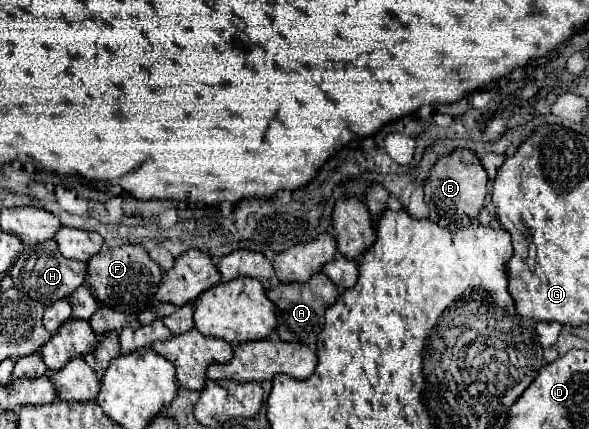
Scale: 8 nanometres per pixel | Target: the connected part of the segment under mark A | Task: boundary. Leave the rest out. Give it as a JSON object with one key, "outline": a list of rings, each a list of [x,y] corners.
{"outline":[[[319,273],[319,275],[311,275],[311,279],[307,283],[295,283],[295,285],[281,283],[277,287],[269,287],[265,293],[273,301],[275,313],[279,319],[279,327],[275,329],[275,335],[281,341],[297,341],[297,343],[305,343],[307,347],[315,349],[317,335],[325,323],[323,313],[339,295],[337,285],[325,273]]]}

